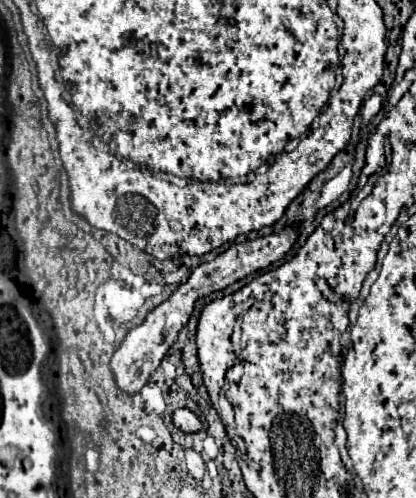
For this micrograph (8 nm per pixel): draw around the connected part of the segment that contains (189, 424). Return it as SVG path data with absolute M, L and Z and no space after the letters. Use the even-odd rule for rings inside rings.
M176 409L172 413L172 423L174 423L174 427L178 427L184 433L196 433L202 429L200 419L190 409Z

